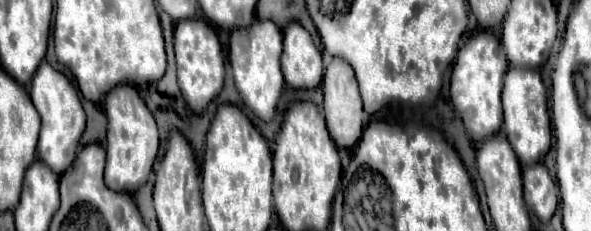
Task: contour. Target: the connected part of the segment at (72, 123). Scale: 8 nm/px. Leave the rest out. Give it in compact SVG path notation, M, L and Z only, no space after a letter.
M44 60L38 66L38 70L28 86L28 94L32 98L34 108L38 110L40 118L42 118L40 140L38 140L38 160L42 160L52 172L62 174L74 162L74 156L80 150L80 138L82 138L84 124L86 124L86 114L80 104L78 92L62 72L54 70Z

